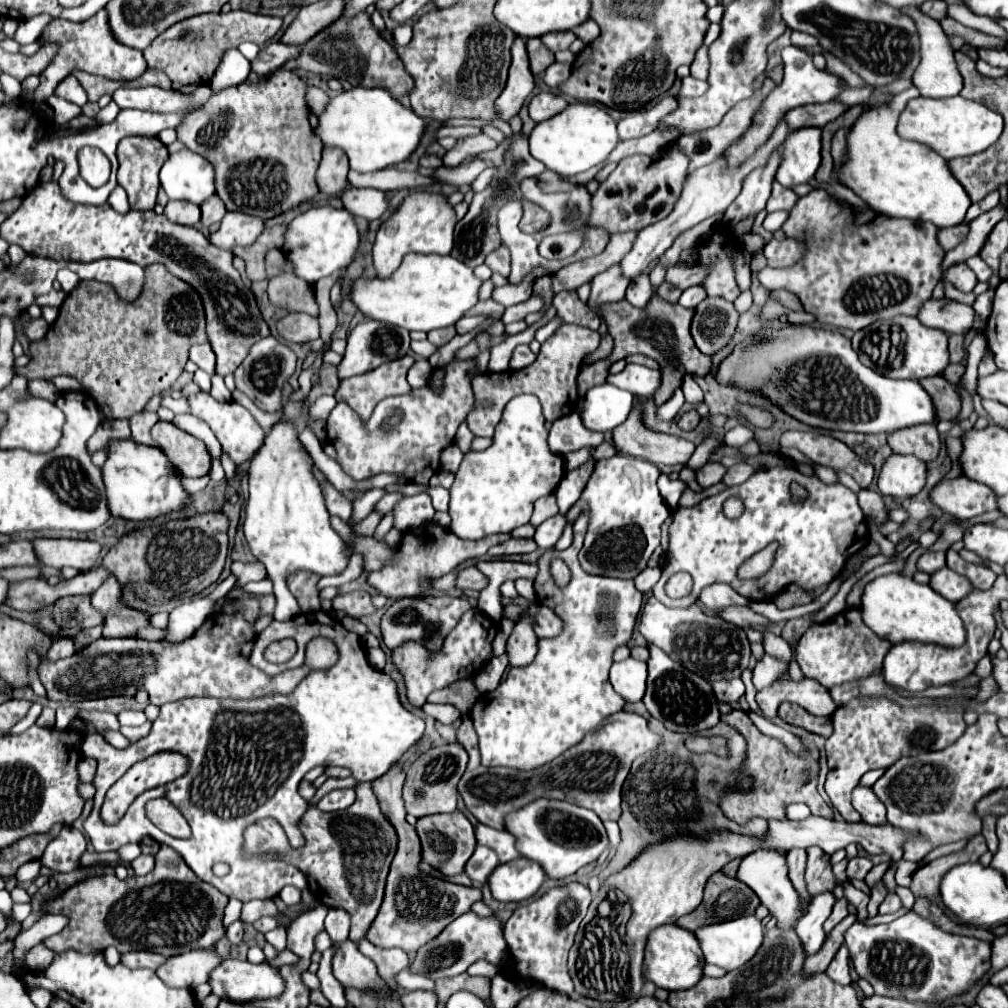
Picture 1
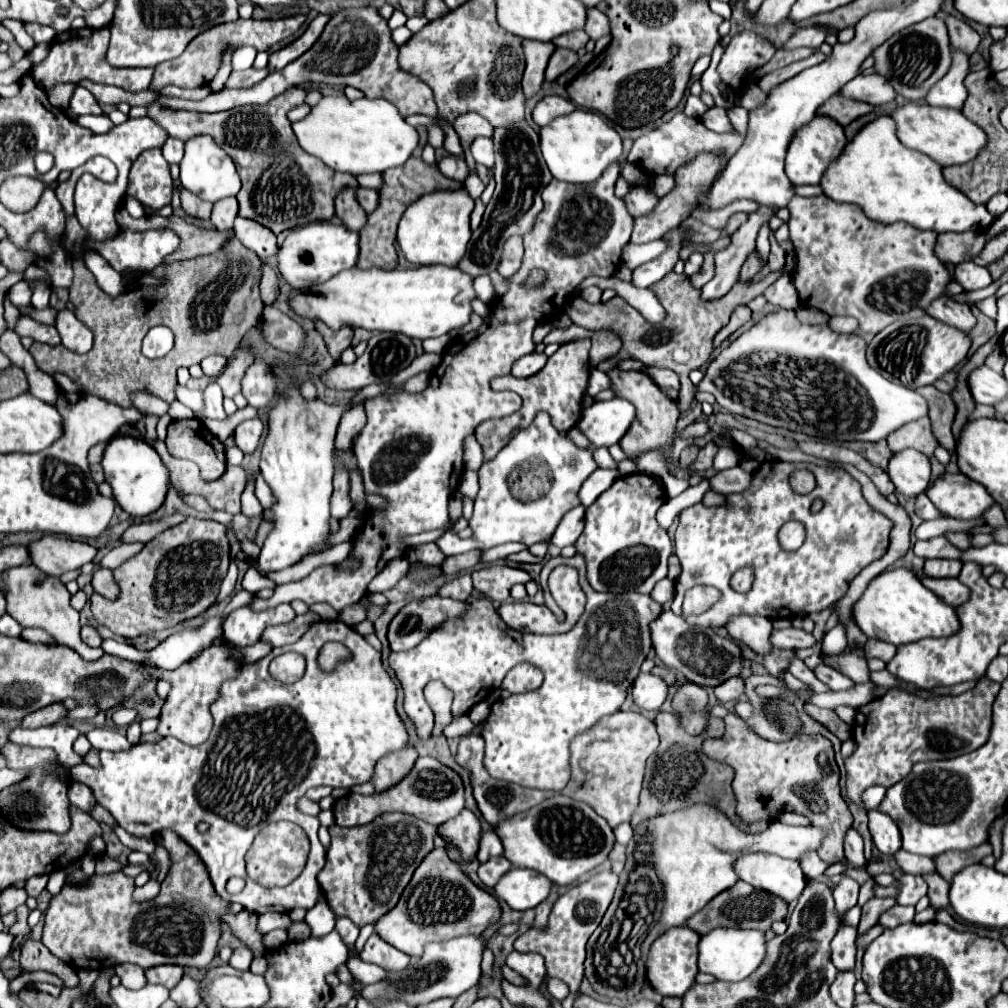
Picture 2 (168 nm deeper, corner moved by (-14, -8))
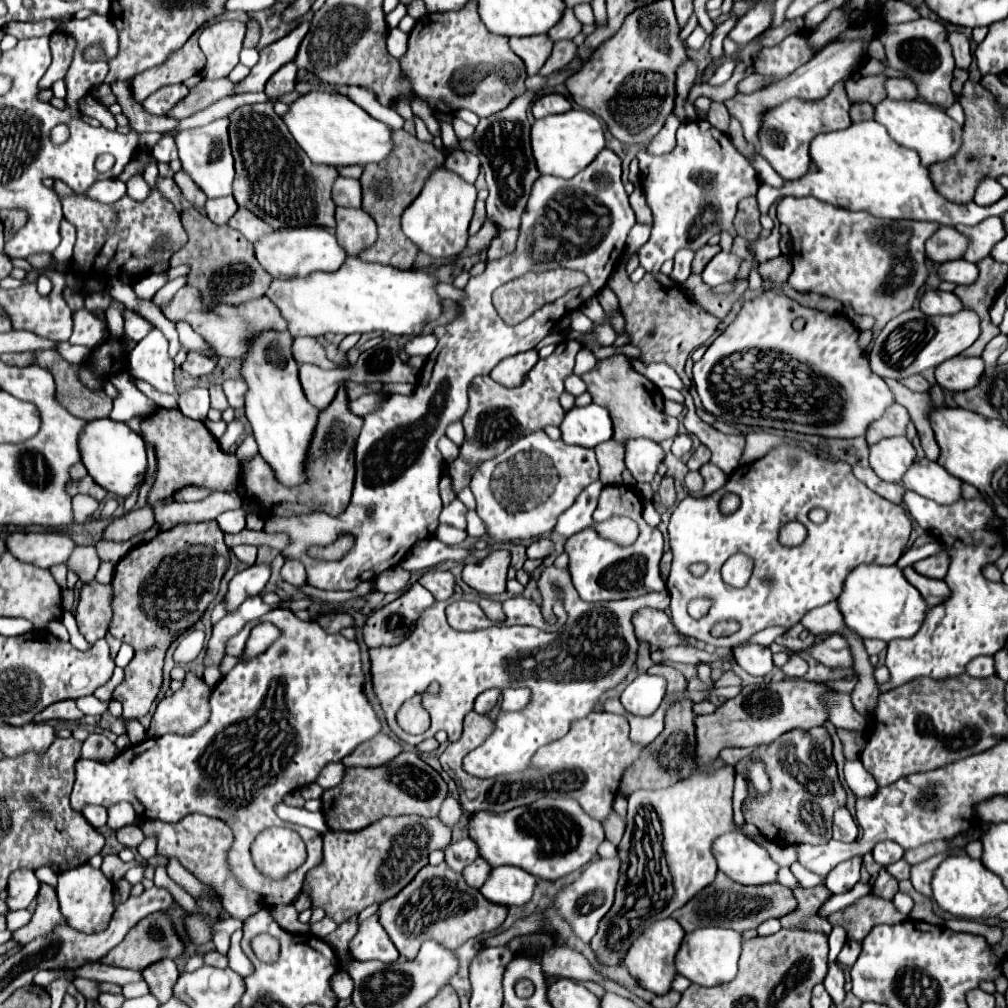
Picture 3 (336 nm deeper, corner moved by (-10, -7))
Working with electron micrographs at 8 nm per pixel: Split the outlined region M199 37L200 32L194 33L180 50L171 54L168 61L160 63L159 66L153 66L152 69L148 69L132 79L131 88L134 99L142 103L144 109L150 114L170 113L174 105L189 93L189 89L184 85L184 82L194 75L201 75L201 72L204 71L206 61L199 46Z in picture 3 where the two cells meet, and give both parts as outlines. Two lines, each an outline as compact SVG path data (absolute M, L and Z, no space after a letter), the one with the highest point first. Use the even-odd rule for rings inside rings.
M200 32L194 33L180 50L171 54L168 61L135 76L131 81L134 99L142 103L159 88L182 84L194 75L201 75L206 61L199 46L199 37Z
M184 83L164 86L150 94L142 102L142 106L147 112L154 115L170 113L174 105L182 100L189 93L189 89Z

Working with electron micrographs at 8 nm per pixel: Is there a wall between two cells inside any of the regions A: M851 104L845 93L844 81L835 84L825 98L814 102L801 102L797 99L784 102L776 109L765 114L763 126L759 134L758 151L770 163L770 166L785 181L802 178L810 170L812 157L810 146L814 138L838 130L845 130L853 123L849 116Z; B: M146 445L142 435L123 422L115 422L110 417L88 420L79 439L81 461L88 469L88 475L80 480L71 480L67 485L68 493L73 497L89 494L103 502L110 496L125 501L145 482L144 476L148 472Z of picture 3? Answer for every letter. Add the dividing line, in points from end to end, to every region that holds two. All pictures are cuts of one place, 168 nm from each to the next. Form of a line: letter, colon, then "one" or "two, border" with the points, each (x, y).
A: one
B: two, border (88, 475), (100, 485), (110, 495)

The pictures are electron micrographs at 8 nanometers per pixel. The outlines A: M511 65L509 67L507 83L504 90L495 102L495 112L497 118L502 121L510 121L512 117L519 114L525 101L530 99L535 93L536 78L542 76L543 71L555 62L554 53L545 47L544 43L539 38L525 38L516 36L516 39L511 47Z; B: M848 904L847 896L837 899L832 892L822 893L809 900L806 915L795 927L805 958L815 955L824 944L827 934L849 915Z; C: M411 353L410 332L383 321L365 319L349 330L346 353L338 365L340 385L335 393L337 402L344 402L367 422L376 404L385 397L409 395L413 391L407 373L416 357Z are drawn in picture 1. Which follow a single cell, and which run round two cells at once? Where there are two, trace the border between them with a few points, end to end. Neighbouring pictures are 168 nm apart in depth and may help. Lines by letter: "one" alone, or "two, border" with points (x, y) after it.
A: two, border (527, 38), (525, 40), (525, 48), (529, 69), (537, 77)
B: two, border (837, 899), (823, 923), (823, 929), (827, 933)
C: two, border (409, 354), (406, 353), (399, 358), (379, 364), (371, 370), (348, 376), (341, 380)

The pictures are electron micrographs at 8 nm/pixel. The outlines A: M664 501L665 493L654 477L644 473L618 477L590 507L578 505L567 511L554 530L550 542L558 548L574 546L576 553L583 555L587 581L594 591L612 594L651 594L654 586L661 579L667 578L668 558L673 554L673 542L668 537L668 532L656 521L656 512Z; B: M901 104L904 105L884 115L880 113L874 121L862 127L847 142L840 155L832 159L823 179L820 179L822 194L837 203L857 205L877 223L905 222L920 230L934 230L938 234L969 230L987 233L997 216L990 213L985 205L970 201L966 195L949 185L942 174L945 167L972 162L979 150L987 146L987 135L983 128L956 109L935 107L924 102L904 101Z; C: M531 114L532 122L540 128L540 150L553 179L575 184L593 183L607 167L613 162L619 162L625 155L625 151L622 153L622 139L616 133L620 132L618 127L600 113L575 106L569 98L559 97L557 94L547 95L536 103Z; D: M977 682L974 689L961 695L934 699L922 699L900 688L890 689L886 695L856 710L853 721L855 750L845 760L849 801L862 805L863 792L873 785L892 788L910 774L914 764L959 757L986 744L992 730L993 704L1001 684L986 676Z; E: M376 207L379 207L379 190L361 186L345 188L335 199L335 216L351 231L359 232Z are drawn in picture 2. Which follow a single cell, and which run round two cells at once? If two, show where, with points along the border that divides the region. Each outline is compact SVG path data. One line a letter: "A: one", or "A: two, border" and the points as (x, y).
A: two, border (587, 507), (584, 512), (584, 526), (573, 545)
B: two, border (888, 113), (888, 116), (895, 123), (895, 136), (905, 146), (927, 154), (943, 167)
C: two, border (577, 108), (566, 114), (556, 116), (540, 128)
D: one
E: two, border (355, 188), (355, 200), (367, 214)

